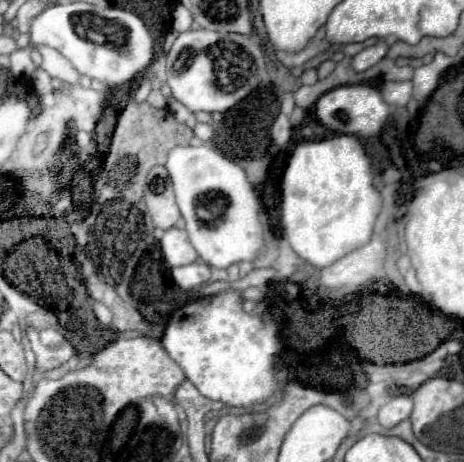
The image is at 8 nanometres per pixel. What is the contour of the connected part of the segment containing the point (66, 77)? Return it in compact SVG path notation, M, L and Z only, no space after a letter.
M41 47L39 51L43 55L41 69L45 69L51 77L63 79L67 83L77 83L79 81L79 73L73 69L73 65L59 51L55 51L51 47Z

